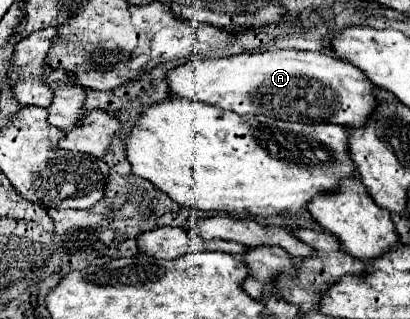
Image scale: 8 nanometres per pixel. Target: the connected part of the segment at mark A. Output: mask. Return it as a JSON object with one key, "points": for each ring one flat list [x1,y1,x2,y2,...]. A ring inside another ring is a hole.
{"points":[[269,50,257,54,237,54,229,58,205,58,205,60,189,60,167,74,167,82,173,94,181,98,189,98,193,102,205,102,211,106,219,106,223,110,233,110,237,114,265,114,271,118,305,122,305,124,321,124,333,122,343,124,347,128,363,128,365,120,377,110,379,102,373,94,375,84,359,72,351,62,339,60,335,56,327,56,323,52,301,52,301,50]]}

